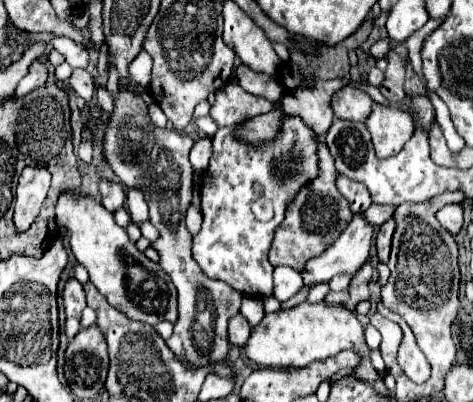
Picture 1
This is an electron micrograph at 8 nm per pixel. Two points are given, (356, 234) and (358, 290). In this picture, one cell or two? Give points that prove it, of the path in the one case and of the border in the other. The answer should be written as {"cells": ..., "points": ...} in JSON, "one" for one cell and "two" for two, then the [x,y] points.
{"cells":"two","points":[[353,275],[356,274],[356,272],[369,259]]}

